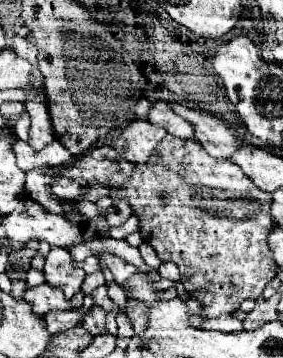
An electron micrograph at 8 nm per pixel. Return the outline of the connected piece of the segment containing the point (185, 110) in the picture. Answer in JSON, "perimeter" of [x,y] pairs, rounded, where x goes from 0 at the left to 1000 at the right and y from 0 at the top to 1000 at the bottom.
{"perimeter":[[[594,288],[594,299],[686,355],[686,383],[735,422],[735,433],[763,444],[813,444],[813,427],[841,416],[834,383],[792,344],[777,344],[770,327],[693,310],[650,288]]]}

